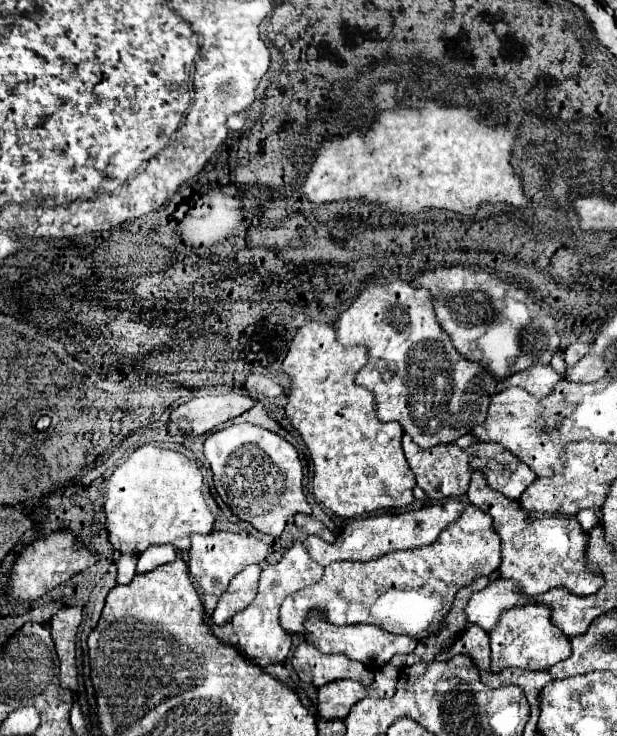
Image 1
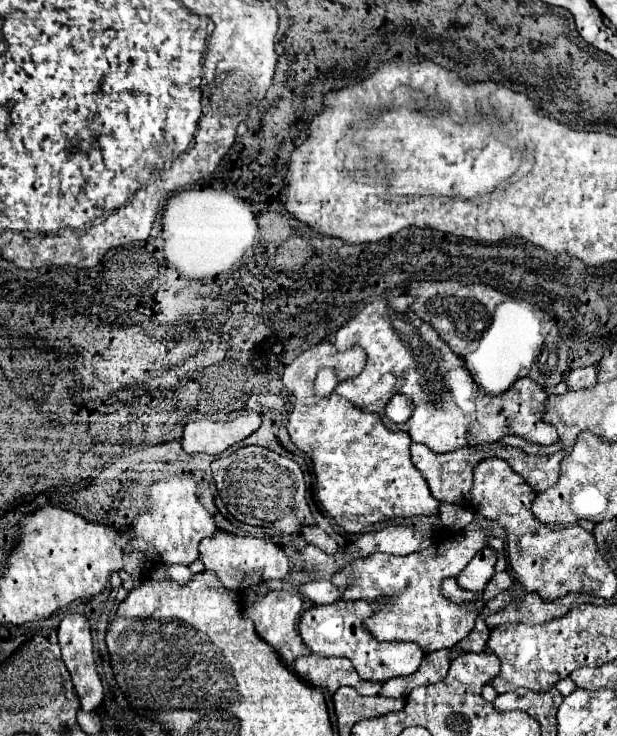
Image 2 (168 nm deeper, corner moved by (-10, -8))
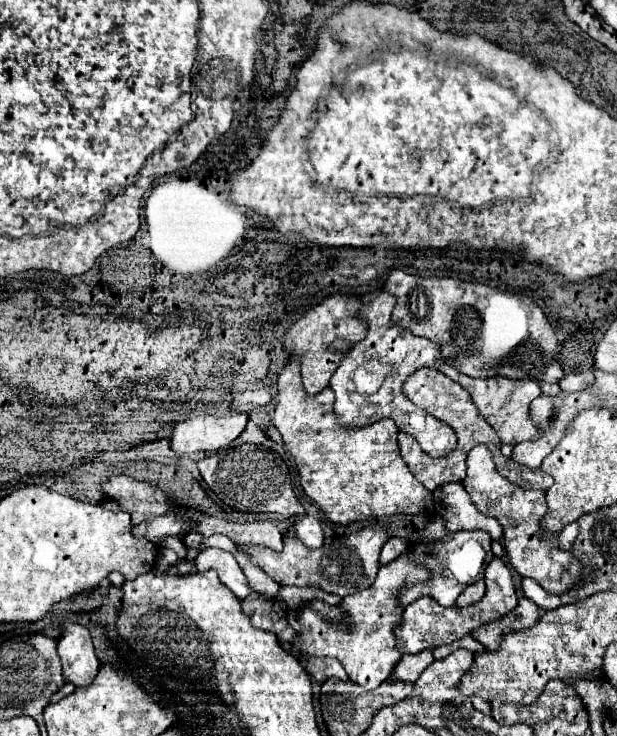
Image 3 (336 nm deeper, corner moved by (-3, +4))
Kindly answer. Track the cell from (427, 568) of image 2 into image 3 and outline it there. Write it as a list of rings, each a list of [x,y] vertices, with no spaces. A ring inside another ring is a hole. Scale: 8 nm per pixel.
[[[493,558],[487,564],[485,584],[487,584],[487,592],[485,592],[483,600],[469,606],[469,608],[443,608],[431,596],[423,596],[423,598],[415,600],[413,604],[409,604],[403,612],[403,624],[397,628],[399,652],[401,654],[415,654],[421,650],[433,650],[437,646],[451,644],[451,642],[461,640],[463,636],[471,634],[473,630],[477,630],[493,620],[499,620],[503,614],[507,614],[515,608],[517,596],[515,596],[513,576],[501,558]]]

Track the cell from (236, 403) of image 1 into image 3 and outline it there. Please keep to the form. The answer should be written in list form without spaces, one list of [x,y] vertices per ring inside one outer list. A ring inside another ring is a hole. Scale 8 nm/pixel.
[[[233,414],[225,418],[197,416],[175,424],[171,450],[177,456],[193,452],[217,452],[231,444],[245,430],[247,414]]]

